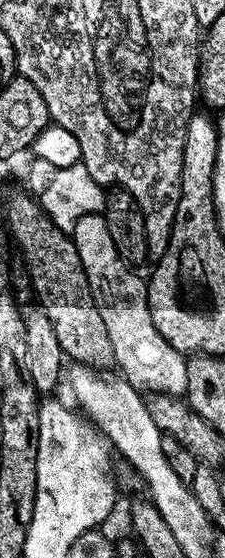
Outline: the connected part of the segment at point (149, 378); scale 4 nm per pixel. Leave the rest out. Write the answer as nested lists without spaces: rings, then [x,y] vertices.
[[[91,213],[78,219],[70,236],[78,247],[78,255],[82,259],[82,267],[86,271],[90,287],[96,295],[96,304],[102,311],[102,319],[106,319],[106,332],[110,334],[119,372],[136,390],[149,389],[149,394],[152,395],[183,394],[188,366],[185,354],[170,347],[170,343],[166,343],[166,339],[158,335],[158,327],[154,327],[150,319],[145,282],[139,281],[131,273],[133,270],[115,250],[103,216],[100,213]]]

